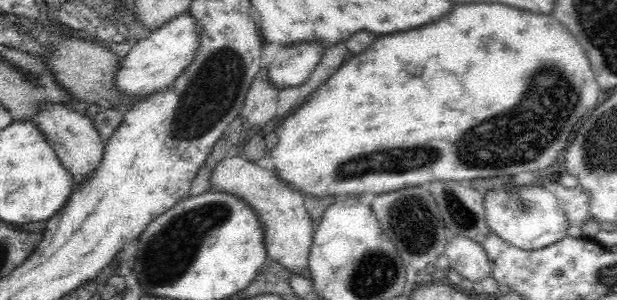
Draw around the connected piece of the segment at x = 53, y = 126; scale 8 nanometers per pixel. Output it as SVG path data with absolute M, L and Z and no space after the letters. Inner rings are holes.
M47 102L38 107L38 112L31 121L44 133L44 138L56 151L61 164L73 178L74 185L78 186L81 182L85 182L99 165L105 147L104 141L90 117L71 110L63 104Z

